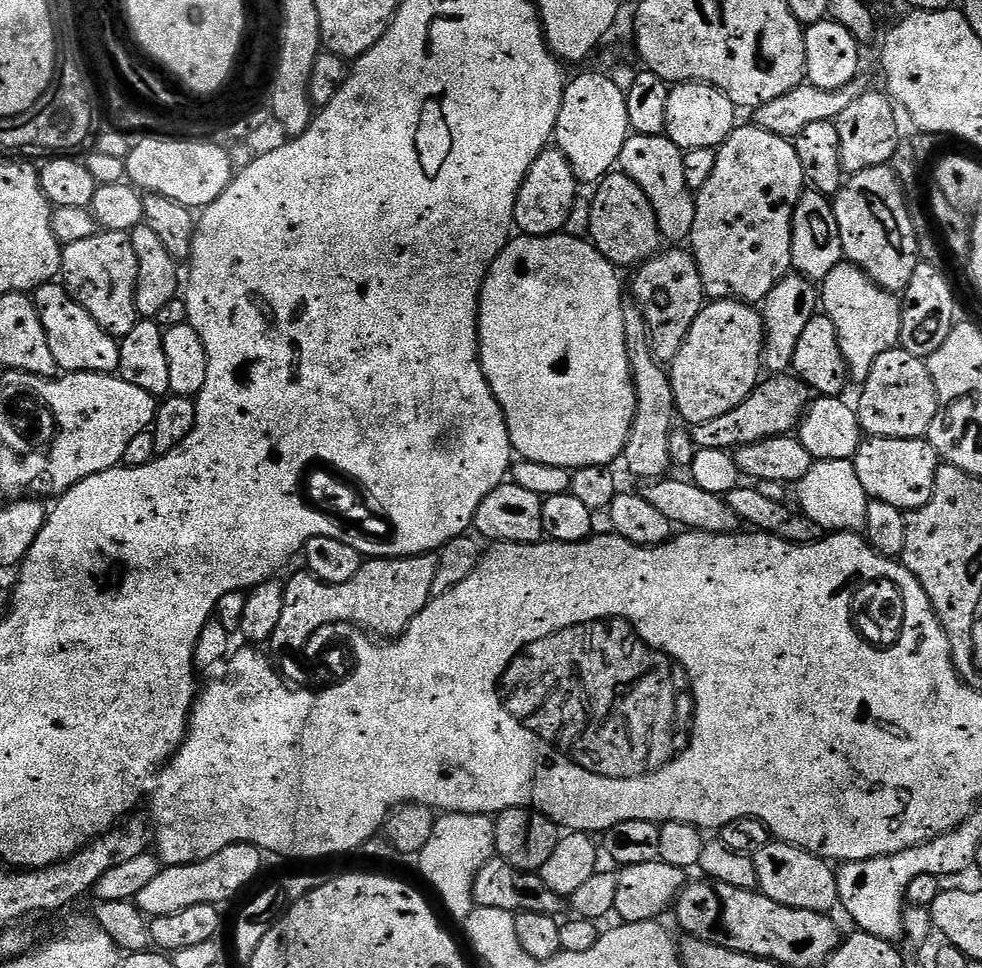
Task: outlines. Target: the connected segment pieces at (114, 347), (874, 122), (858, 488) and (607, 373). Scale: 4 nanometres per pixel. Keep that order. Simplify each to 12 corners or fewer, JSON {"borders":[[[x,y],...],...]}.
{"borders":[[[63,283],[34,303],[61,373],[119,373],[120,340]],[[864,91],[834,121],[846,174],[891,165],[897,109]],[[819,460],[799,509],[826,532],[861,531],[869,496],[852,460]],[[517,235],[480,287],[480,365],[517,457],[621,459],[620,276]]]}

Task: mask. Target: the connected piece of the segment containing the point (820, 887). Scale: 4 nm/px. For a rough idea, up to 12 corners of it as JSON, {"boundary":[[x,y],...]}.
{"boundary":[[773,839],[754,853],[758,888],[791,908],[831,913],[837,869]]}

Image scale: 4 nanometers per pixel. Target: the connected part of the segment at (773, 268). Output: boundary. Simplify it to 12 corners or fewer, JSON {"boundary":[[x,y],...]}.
{"boundary":[[733,128],[695,193],[705,297],[762,302],[805,191],[789,137]]}

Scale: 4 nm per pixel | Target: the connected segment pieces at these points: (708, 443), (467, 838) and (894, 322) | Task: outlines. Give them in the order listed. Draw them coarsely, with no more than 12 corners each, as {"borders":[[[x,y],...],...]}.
{"borders":[[[772,374],[730,414],[691,425],[697,449],[789,435],[808,385]],[[437,815],[418,861],[462,922],[495,856],[492,816]],[[856,264],[819,285],[853,381],[900,343],[901,297]]]}

